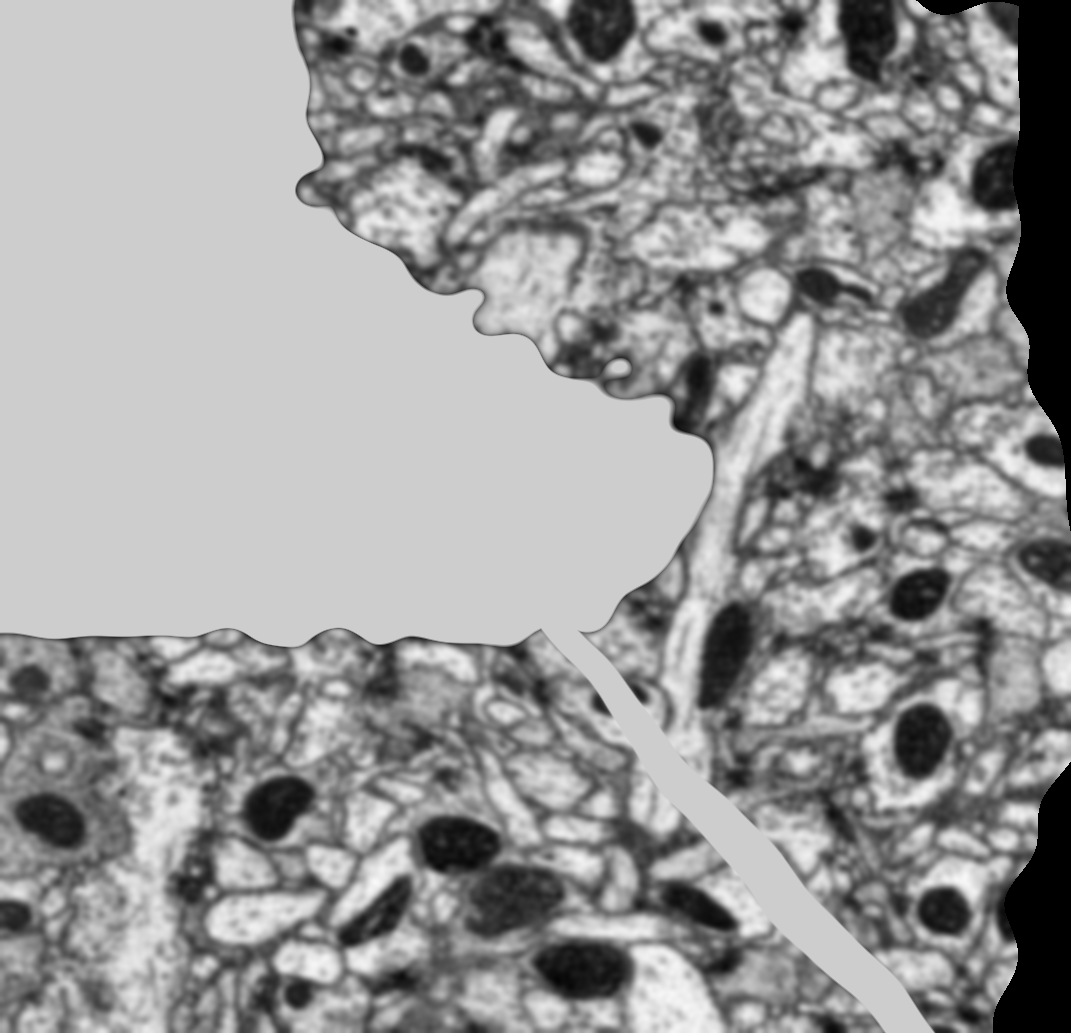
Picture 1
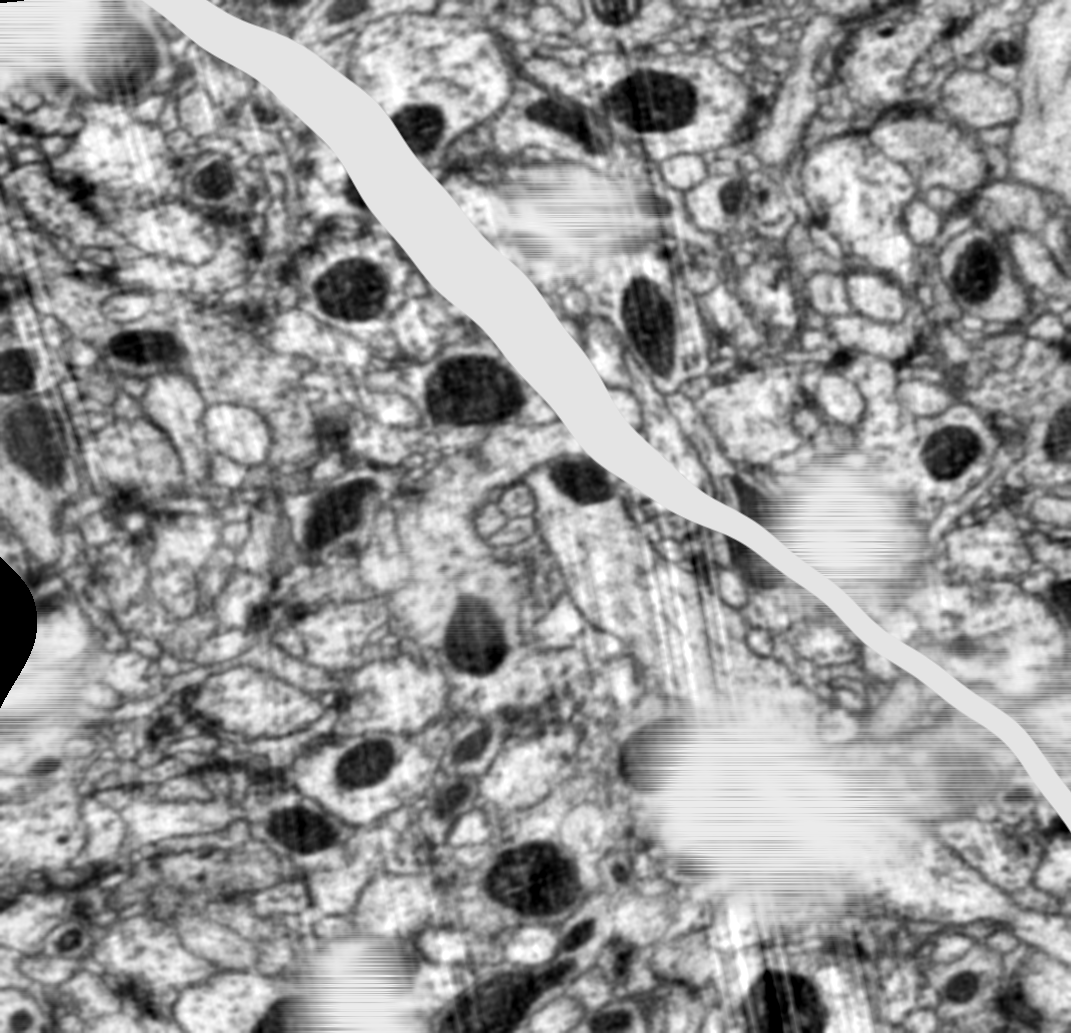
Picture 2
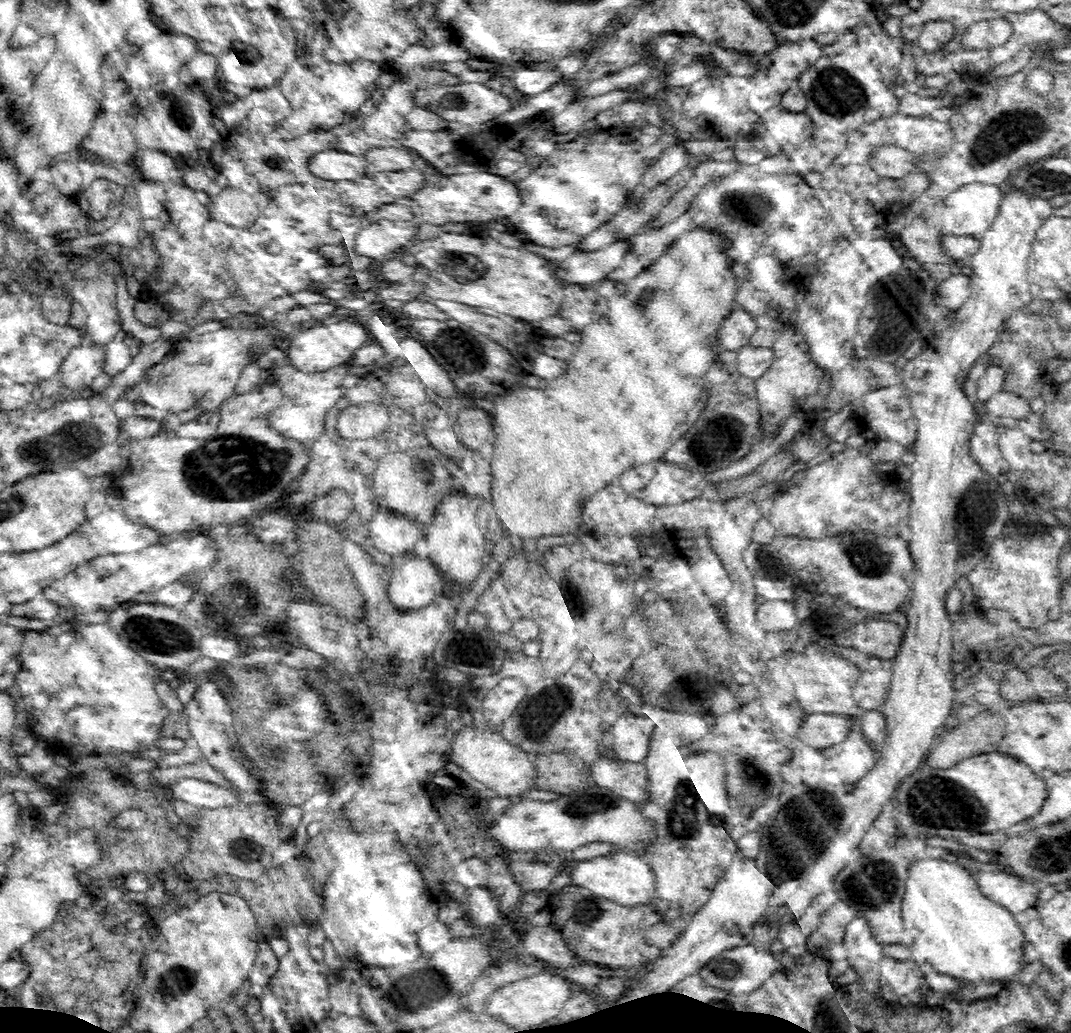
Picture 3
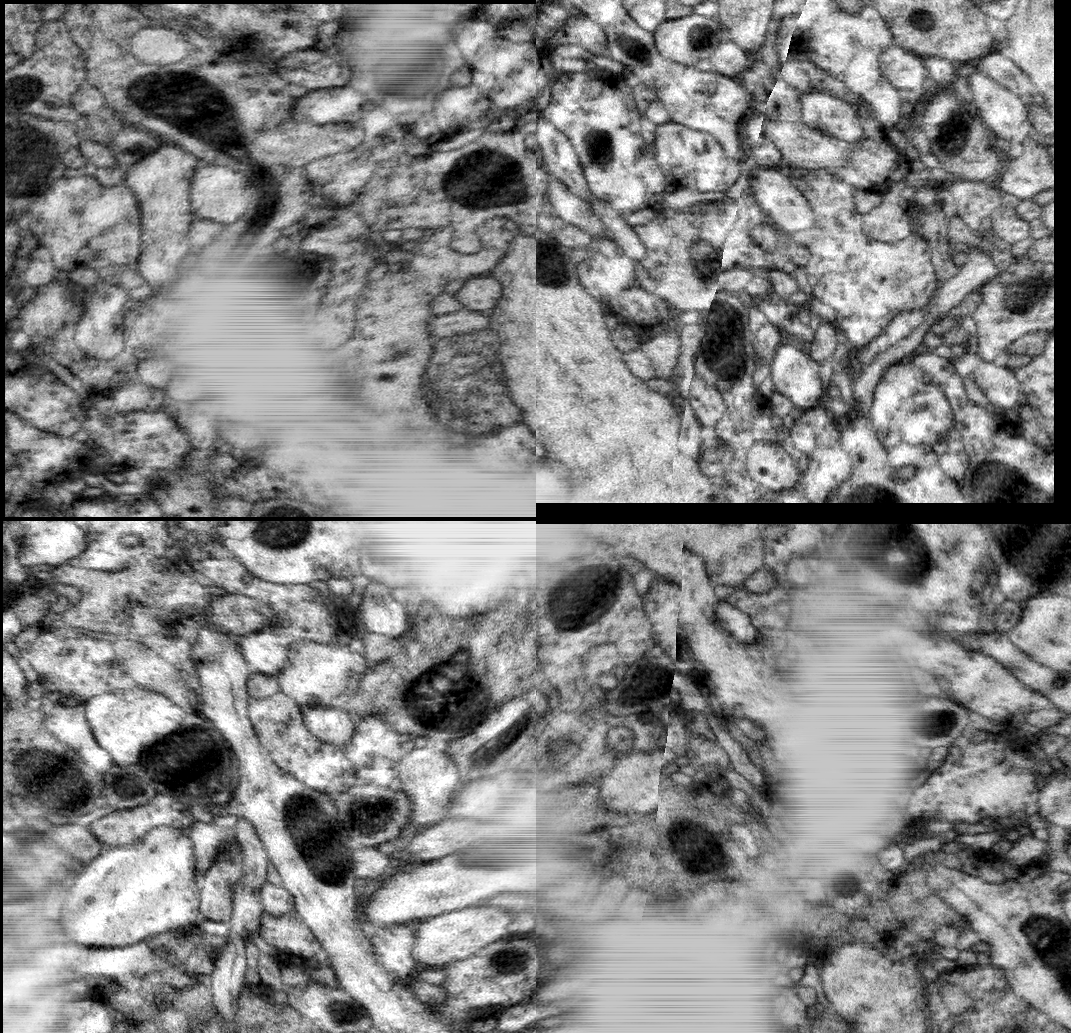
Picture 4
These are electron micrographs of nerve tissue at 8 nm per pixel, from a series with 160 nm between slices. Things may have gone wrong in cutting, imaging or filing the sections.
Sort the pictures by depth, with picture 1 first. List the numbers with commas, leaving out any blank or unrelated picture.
1, 3, 4, 2

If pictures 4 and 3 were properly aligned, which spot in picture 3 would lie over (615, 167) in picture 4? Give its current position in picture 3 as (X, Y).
(565, 211)

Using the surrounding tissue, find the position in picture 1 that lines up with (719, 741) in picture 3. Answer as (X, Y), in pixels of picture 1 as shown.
(425, 807)

